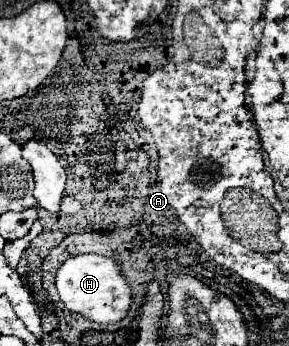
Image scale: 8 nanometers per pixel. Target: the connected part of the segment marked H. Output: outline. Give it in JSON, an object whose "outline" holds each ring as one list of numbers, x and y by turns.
{"outline":[[82,254,82,256,68,258,58,268,56,290,60,294,60,300,64,302,64,306,70,312,78,312,78,314,82,314,94,322,102,322,102,324,122,320,132,302,130,286,120,276,120,270,114,264,114,260,98,256,98,254]]}

